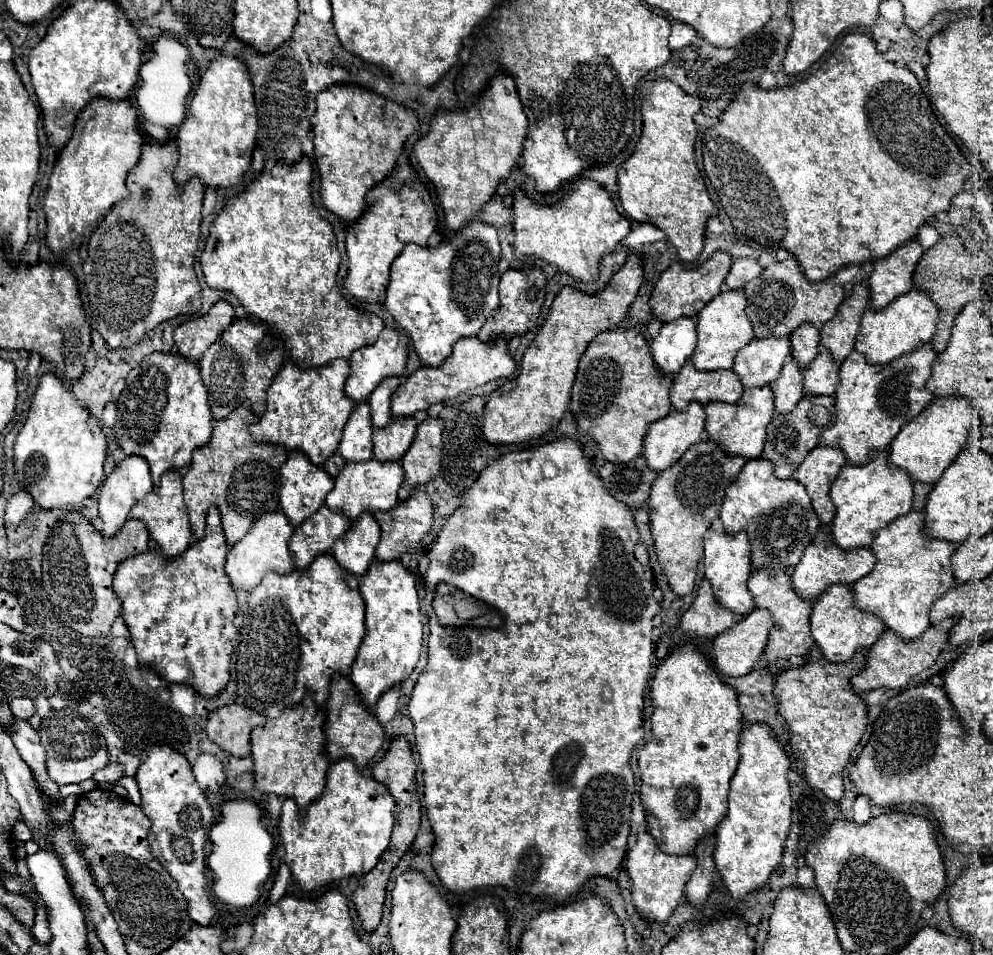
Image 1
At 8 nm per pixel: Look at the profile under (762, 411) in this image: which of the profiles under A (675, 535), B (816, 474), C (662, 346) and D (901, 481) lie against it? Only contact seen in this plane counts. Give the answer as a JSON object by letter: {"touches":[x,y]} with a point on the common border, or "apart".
{"A":{"touches":[727,452]},"B":"apart","C":"apart","D":"apart"}

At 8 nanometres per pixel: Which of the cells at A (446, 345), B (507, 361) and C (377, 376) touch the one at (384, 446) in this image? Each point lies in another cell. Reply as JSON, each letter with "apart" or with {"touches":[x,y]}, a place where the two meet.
{"A":"apart","B":{"touches":[403,417]},"C":"apart"}

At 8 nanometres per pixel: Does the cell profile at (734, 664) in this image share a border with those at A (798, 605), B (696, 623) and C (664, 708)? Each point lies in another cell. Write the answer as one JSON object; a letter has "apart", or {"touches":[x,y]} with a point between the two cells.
{"A":{"touches":[770,629]},"B":{"touches":[729,627]},"C":{"touches":[716,668]}}

